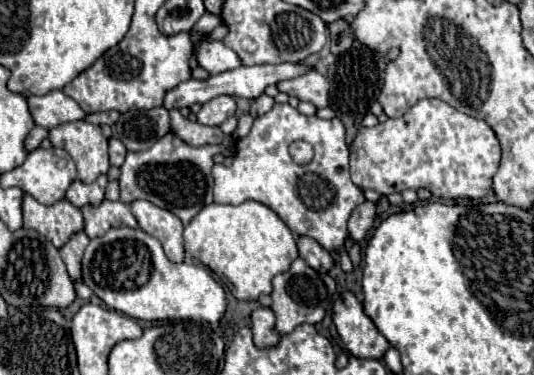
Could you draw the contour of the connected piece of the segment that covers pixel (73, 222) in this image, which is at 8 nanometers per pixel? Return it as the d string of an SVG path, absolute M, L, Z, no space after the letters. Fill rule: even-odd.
M29 194L23 196L23 220L25 228L37 230L45 238L51 240L55 248L65 246L77 230L83 230L83 216L81 210L75 208L67 200L59 200L51 206L39 204Z

